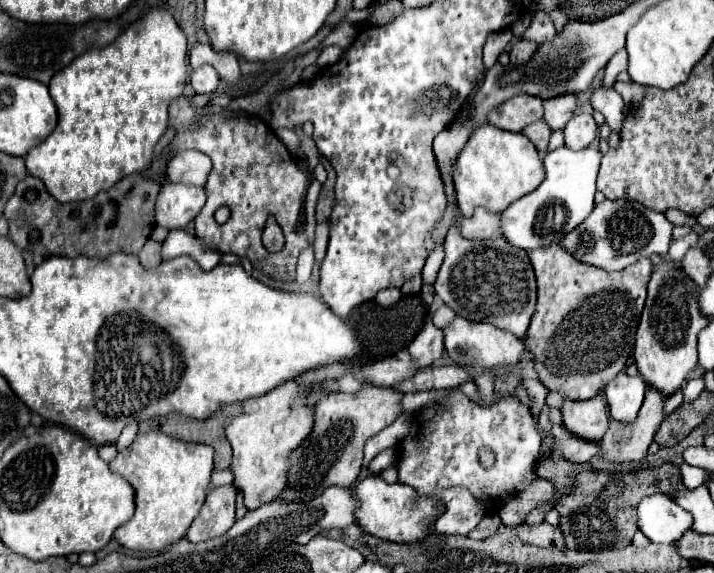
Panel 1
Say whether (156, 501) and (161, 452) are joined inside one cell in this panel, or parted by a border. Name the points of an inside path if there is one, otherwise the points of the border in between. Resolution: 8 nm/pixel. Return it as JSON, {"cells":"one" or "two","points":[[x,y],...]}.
{"cells":"one","points":[[151,484]]}

